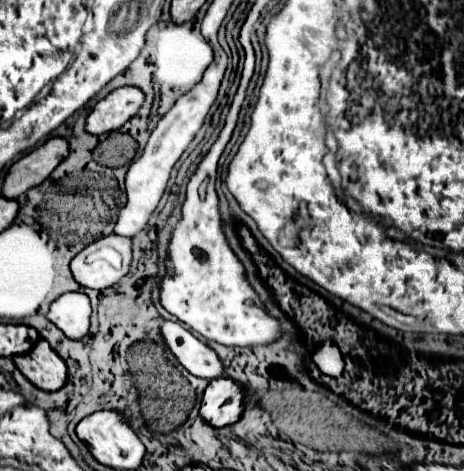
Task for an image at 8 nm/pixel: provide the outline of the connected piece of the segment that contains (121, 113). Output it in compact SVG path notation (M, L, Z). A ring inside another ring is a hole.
M122 86L112 90L106 98L98 100L86 118L90 134L108 134L122 128L144 104L144 92L136 86Z

